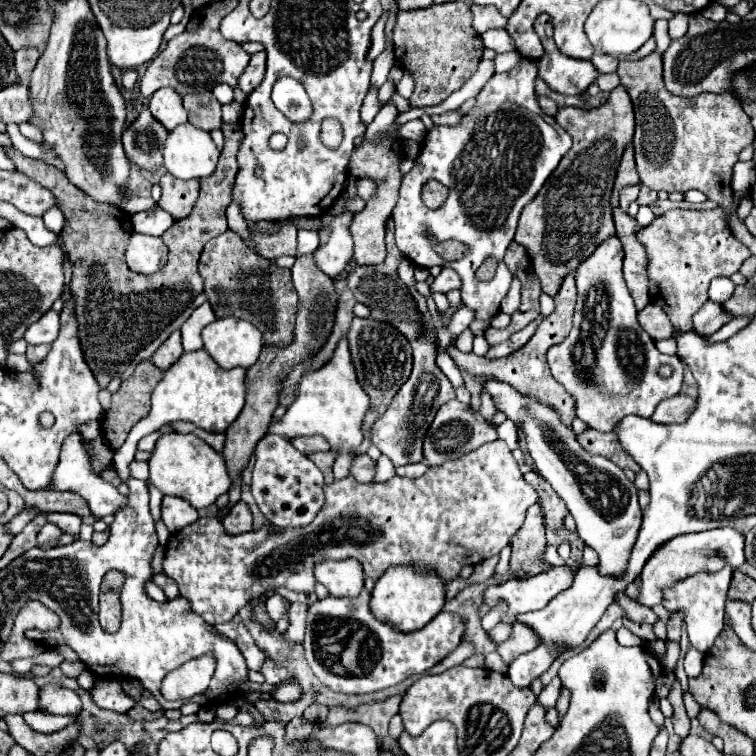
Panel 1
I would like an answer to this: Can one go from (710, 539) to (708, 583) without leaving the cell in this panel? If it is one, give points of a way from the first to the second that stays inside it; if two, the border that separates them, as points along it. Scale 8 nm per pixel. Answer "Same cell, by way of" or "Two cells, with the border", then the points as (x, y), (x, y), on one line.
Two cells, with the border (669, 589), (673, 585), (678, 584), (678, 582), (685, 580), (685, 577), (696, 575), (698, 572), (714, 573), (728, 566), (731, 566), (733, 569)

